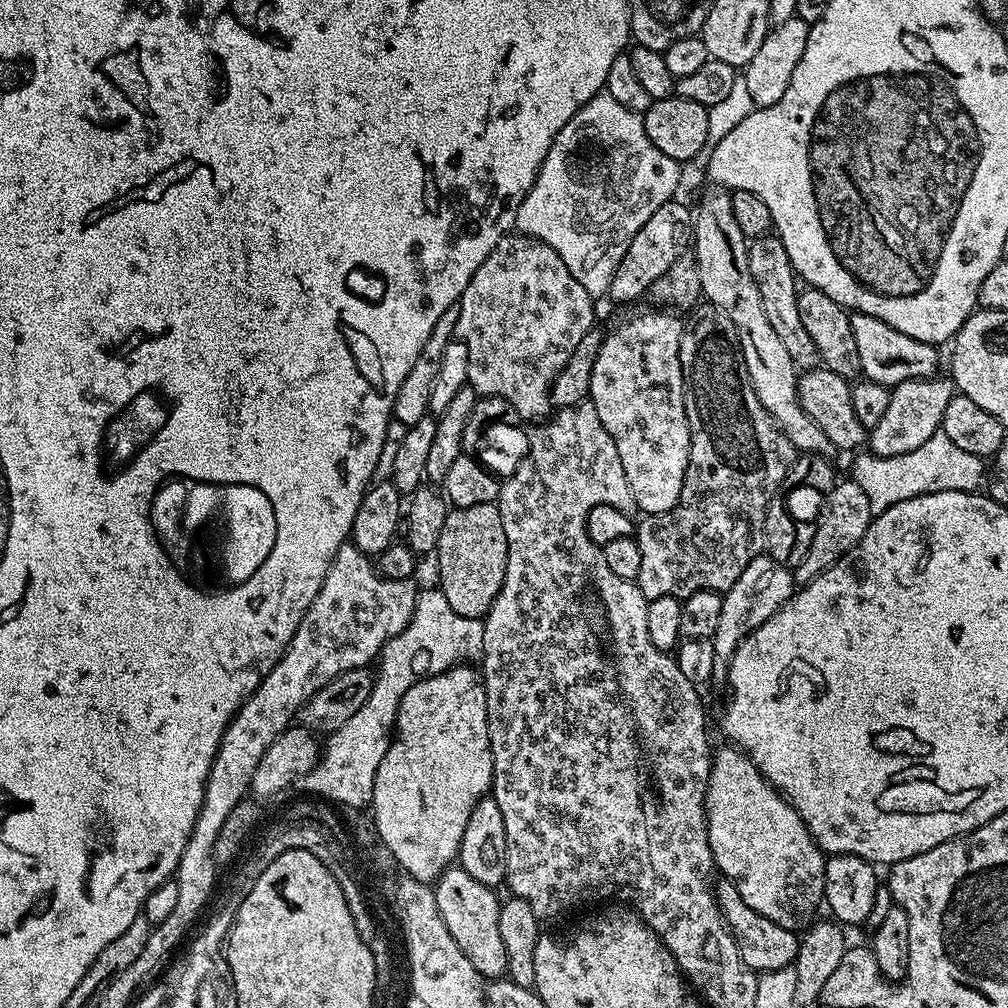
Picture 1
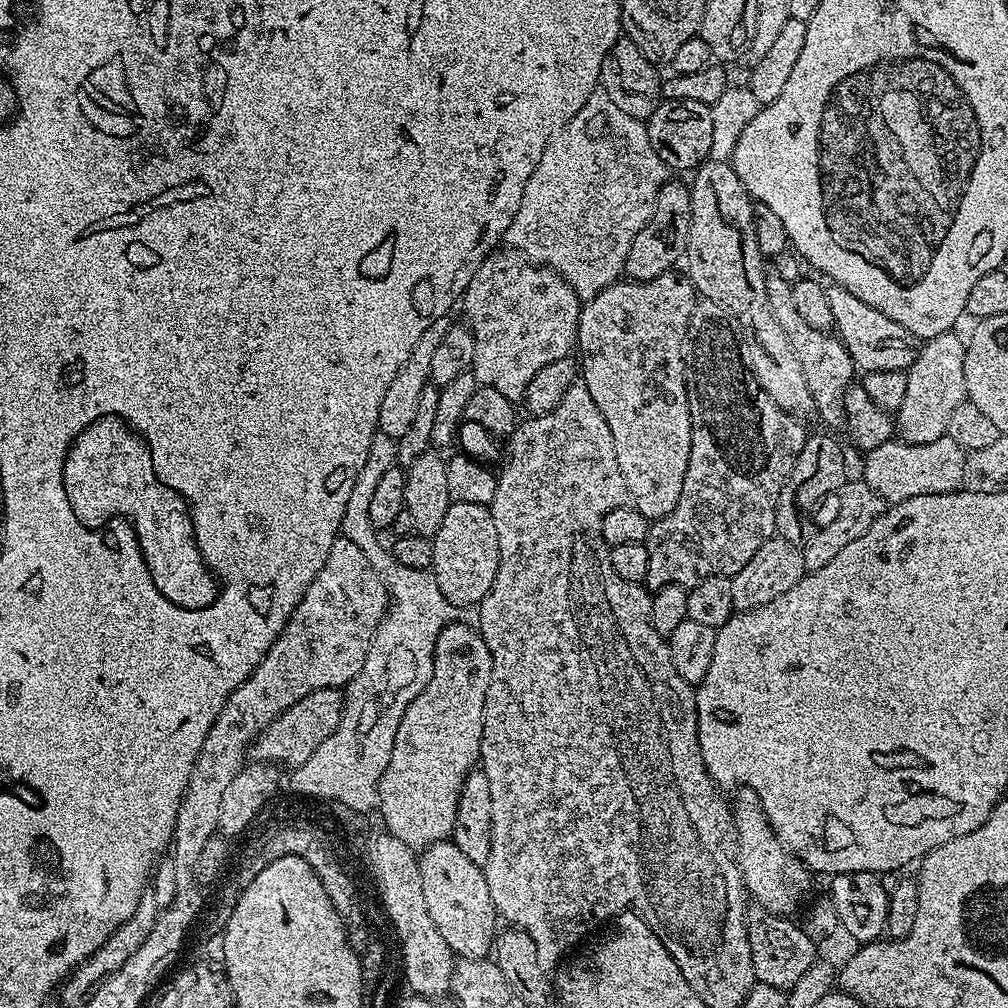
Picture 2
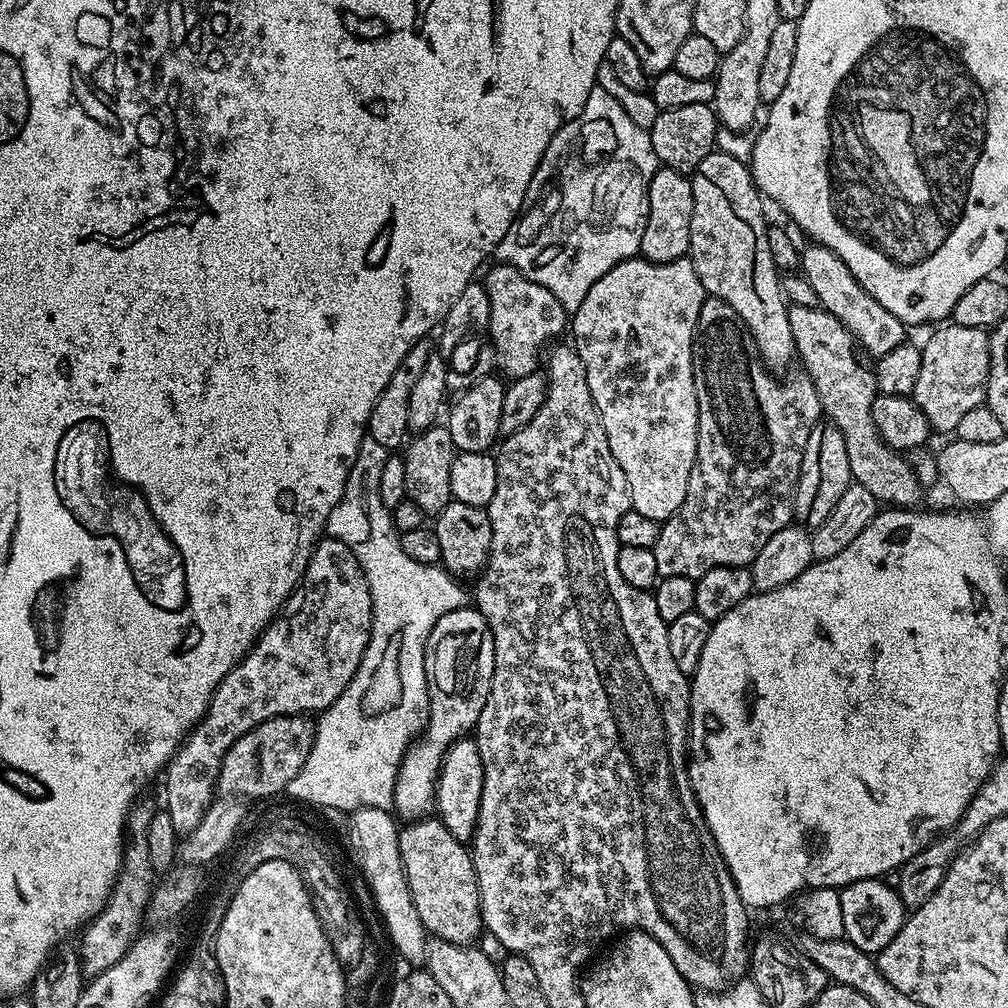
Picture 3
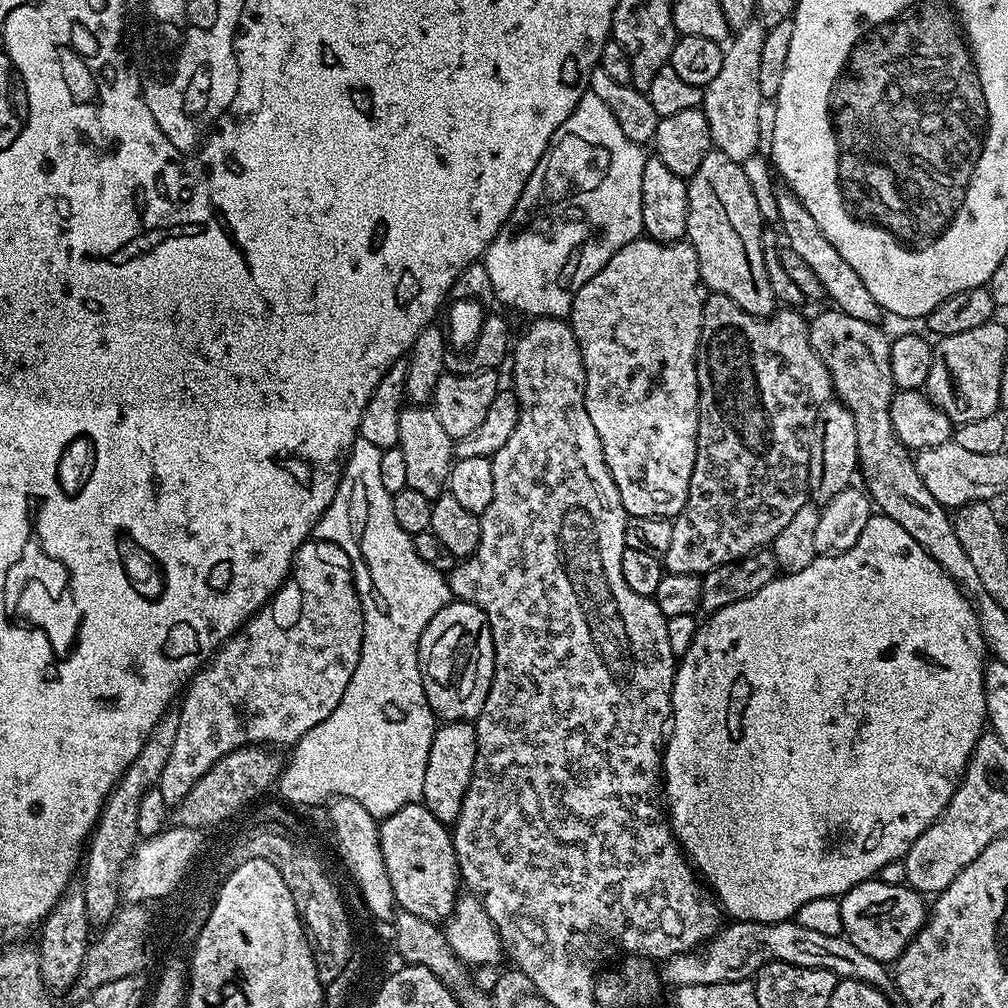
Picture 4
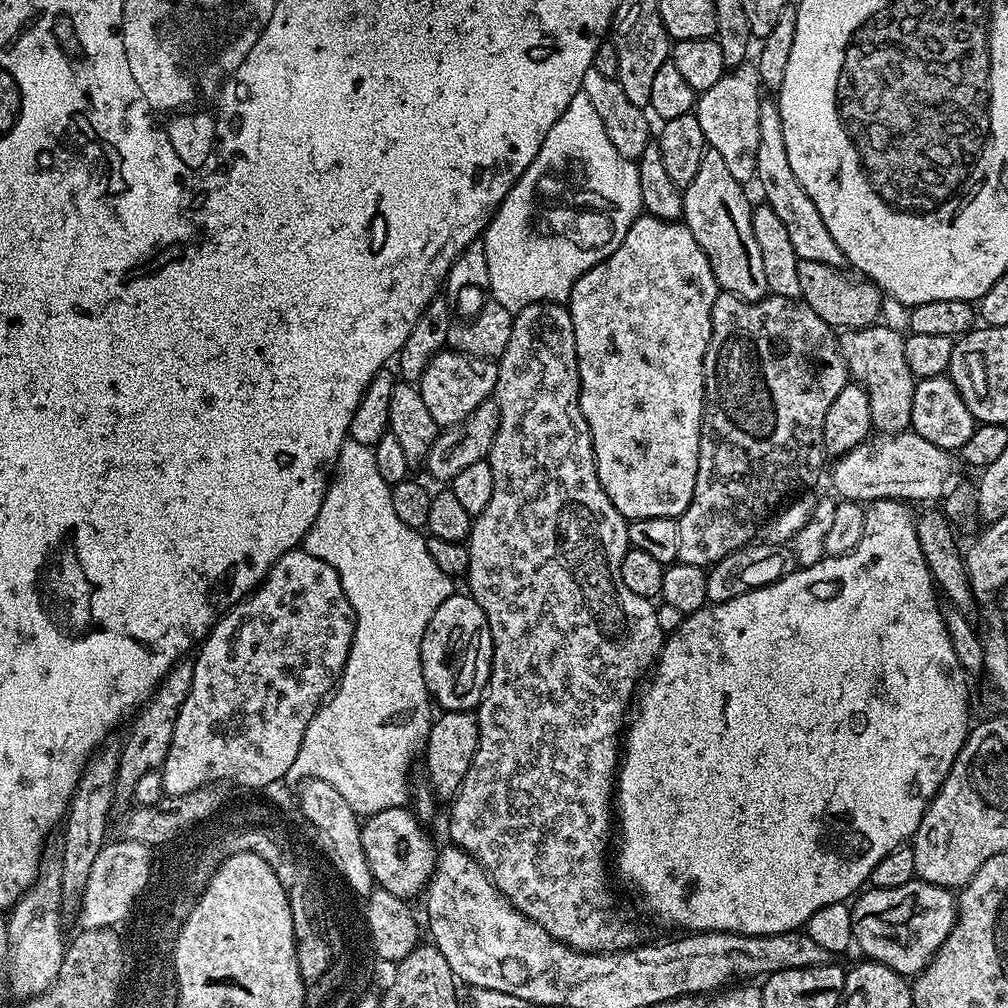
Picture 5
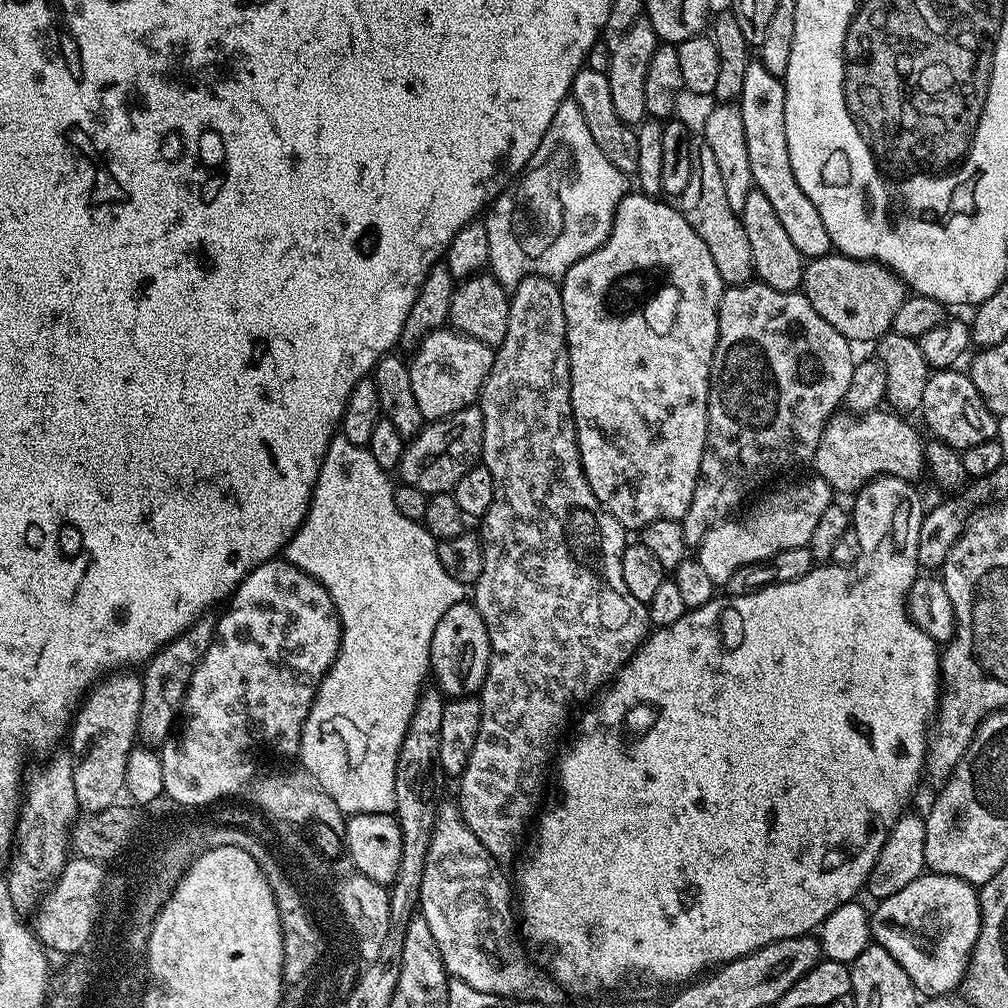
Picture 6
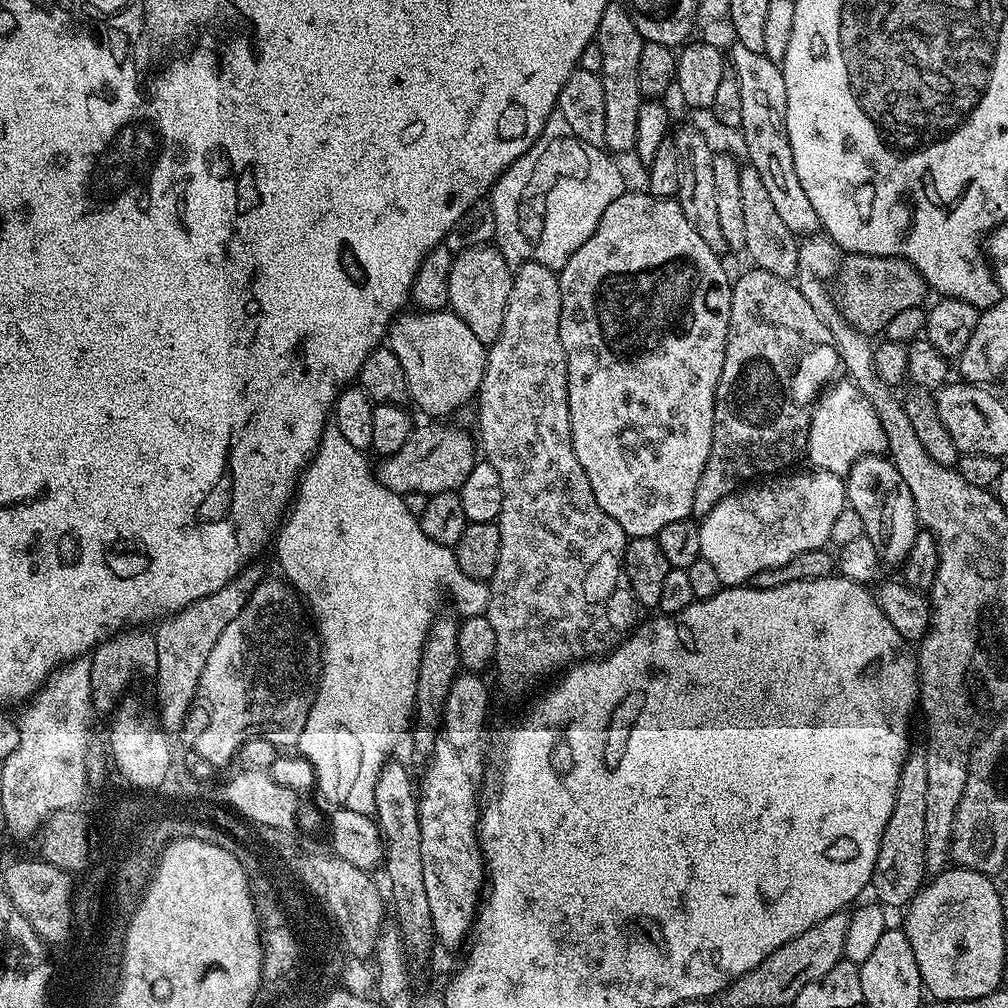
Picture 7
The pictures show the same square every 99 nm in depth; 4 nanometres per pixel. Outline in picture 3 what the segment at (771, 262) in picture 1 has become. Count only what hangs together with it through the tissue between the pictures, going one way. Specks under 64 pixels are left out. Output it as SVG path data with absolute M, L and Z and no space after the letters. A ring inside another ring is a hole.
M788 304L788 317L790 318L790 334L794 334L794 346L796 347L796 356L804 363L803 371L814 382L814 390L820 399L820 411L834 426L838 426L838 430L842 430L842 438L846 438L846 458L850 458L850 470L852 471L853 481L862 486L866 486L866 490L870 490L870 494L874 494L877 502L884 506L891 506L896 510L912 510L917 507L916 504L920 500L920 491L922 485L920 479L916 476L916 469L911 463L908 464L903 455L897 452L895 448L888 445L885 440L878 434L878 430L874 426L874 418L872 417L872 403L874 398L878 395L876 391L876 374L874 371L873 361L870 359L867 352L858 351L858 345L854 337L850 334L850 330L846 330L846 326L842 326L842 322L838 322L838 318L834 318L829 312L823 310L801 310L797 304Z

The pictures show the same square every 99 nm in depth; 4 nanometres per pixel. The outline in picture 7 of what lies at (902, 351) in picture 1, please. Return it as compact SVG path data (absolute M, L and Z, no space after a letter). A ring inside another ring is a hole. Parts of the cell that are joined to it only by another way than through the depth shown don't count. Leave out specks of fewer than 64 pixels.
M735 43L730 49L730 68L742 86L742 116L739 132L745 136L746 160L762 178L770 193L770 202L778 210L782 222L797 238L807 238L821 231L820 219L798 182L794 170L794 154L790 150L790 138L786 130L786 78L781 65L770 62L763 52L746 50L746 46Z

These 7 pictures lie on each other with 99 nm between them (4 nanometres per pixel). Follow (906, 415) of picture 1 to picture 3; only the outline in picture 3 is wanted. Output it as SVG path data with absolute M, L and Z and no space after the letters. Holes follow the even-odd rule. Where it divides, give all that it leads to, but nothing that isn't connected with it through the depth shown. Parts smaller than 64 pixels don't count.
M951 322L936 330L928 341L923 341L920 349L922 370L918 370L918 386L914 386L911 399L930 422L933 433L952 434L966 410L974 410L985 403L984 391L990 370L989 333L983 328L967 328Z

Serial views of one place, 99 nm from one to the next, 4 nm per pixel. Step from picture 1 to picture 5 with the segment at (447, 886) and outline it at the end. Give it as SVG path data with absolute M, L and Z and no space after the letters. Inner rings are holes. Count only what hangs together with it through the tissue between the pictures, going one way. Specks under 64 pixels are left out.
M391 807L363 821L360 830L362 848L377 887L405 900L411 900L425 891L432 879L438 852L423 828L425 827L417 820L415 813L407 807Z

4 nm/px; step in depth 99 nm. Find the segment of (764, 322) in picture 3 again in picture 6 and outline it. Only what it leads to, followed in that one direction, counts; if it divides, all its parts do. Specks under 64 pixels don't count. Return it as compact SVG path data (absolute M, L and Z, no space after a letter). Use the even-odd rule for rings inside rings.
M703 138L697 139L692 150L690 183L678 197L678 207L683 212L686 222L690 222L690 226L698 234L698 238L706 242L706 250L710 250L710 258L714 258L714 266L718 266L718 274L725 285L747 284L754 276L750 241L746 239L744 223L738 213L730 208L725 189L713 151Z

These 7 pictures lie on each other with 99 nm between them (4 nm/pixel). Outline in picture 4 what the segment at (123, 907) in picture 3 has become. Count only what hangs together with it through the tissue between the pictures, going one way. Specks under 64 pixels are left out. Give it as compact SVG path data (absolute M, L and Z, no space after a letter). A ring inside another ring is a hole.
M169 710L157 722L154 730L146 738L142 750L138 750L134 762L130 762L130 766L108 793L108 799L104 801L100 819L96 822L94 833L86 848L86 863L82 868L82 876L84 872L82 891L86 898L88 919L93 925L107 925L121 907L122 873L141 839L138 830L138 808L143 796L159 785L162 770L166 767L166 762L170 762L170 750L174 750L174 738L178 735L179 717L179 711Z

